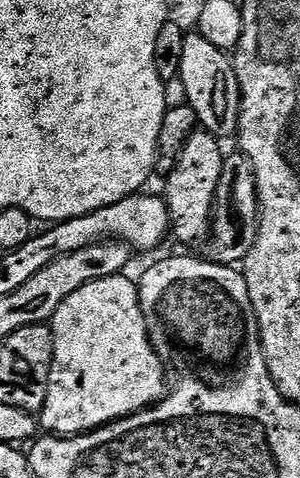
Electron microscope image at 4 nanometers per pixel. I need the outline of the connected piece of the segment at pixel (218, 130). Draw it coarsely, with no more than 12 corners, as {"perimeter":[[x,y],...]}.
{"perimeter":[[186,33],[179,85],[218,140],[237,134],[233,59]]}

